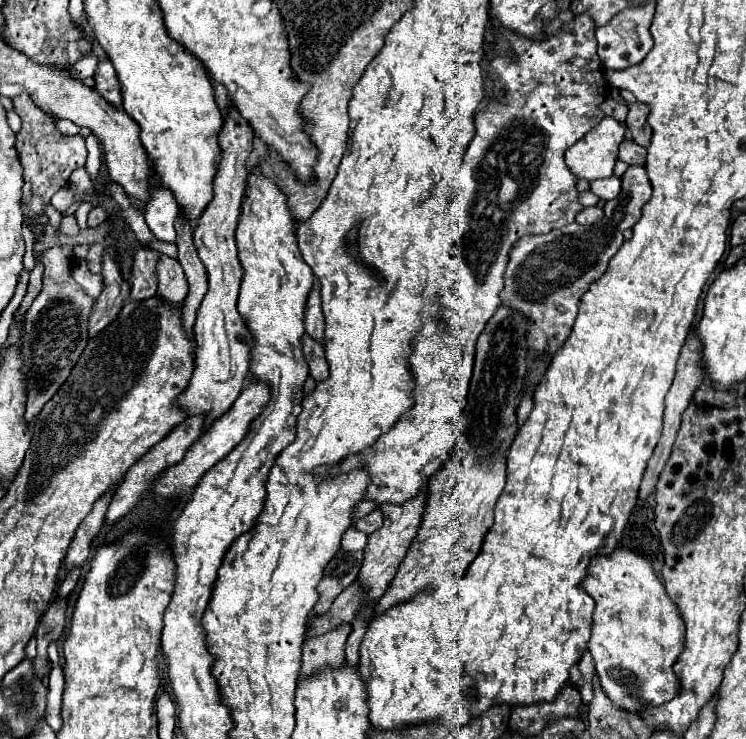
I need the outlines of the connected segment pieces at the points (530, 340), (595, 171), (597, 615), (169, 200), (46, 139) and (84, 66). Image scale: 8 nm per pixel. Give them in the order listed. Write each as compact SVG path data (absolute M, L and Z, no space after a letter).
M630 165L622 175L620 195L606 201L602 221L590 227L572 223L544 235L526 235L514 243L504 273L500 301L526 317L526 345L532 363L538 353L556 353L564 345L576 321L580 297L596 279L604 275L608 261L624 243L622 229L630 229L638 223L642 217L642 207L650 201L650 197L652 185L646 167Z
M604 117L598 127L578 139L564 157L574 177L586 181L610 177L624 133L626 127L620 121L614 121L614 117Z
M620 545L612 555L590 561L582 589L596 601L588 651L592 653L602 689L612 699L612 703L620 709L640 711L644 705L662 705L674 699L680 685L672 665L684 649L684 623L678 607L672 603L664 585L656 577L652 563L644 555Z
M152 187L152 197L146 203L146 223L152 229L152 233L156 235L158 241L166 241L166 243L174 243L176 241L176 229L174 229L174 221L180 213L178 203L174 201L174 195L160 187L154 189Z
M16 97L12 99L12 103L14 103L14 111L22 117L22 129L18 131L16 137L16 149L20 163L24 167L24 215L32 219L44 213L44 205L62 185L68 183L70 173L86 163L88 153L82 135L74 135L74 137L62 135L54 125L56 117L38 109L32 99Z
M90 51L88 55L84 55L84 57L80 57L78 61L76 61L76 65L74 65L74 73L76 73L76 77L80 79L80 77L92 77L94 75L94 71L96 71L96 63L98 63L98 57Z

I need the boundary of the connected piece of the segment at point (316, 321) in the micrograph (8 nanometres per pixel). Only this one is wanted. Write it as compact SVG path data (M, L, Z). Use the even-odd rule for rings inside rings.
M318 285L308 295L308 303L306 303L306 311L304 311L304 327L306 327L306 335L310 335L314 341L322 343L322 339L324 339L324 315L322 315Z

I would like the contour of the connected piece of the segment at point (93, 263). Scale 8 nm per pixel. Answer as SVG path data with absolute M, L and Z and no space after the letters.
M88 243L88 255L86 255L86 265L92 273L100 273L100 257L102 257L104 247L98 243Z

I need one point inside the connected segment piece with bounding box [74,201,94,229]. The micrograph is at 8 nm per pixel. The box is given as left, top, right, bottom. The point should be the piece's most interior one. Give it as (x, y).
(81, 213)

